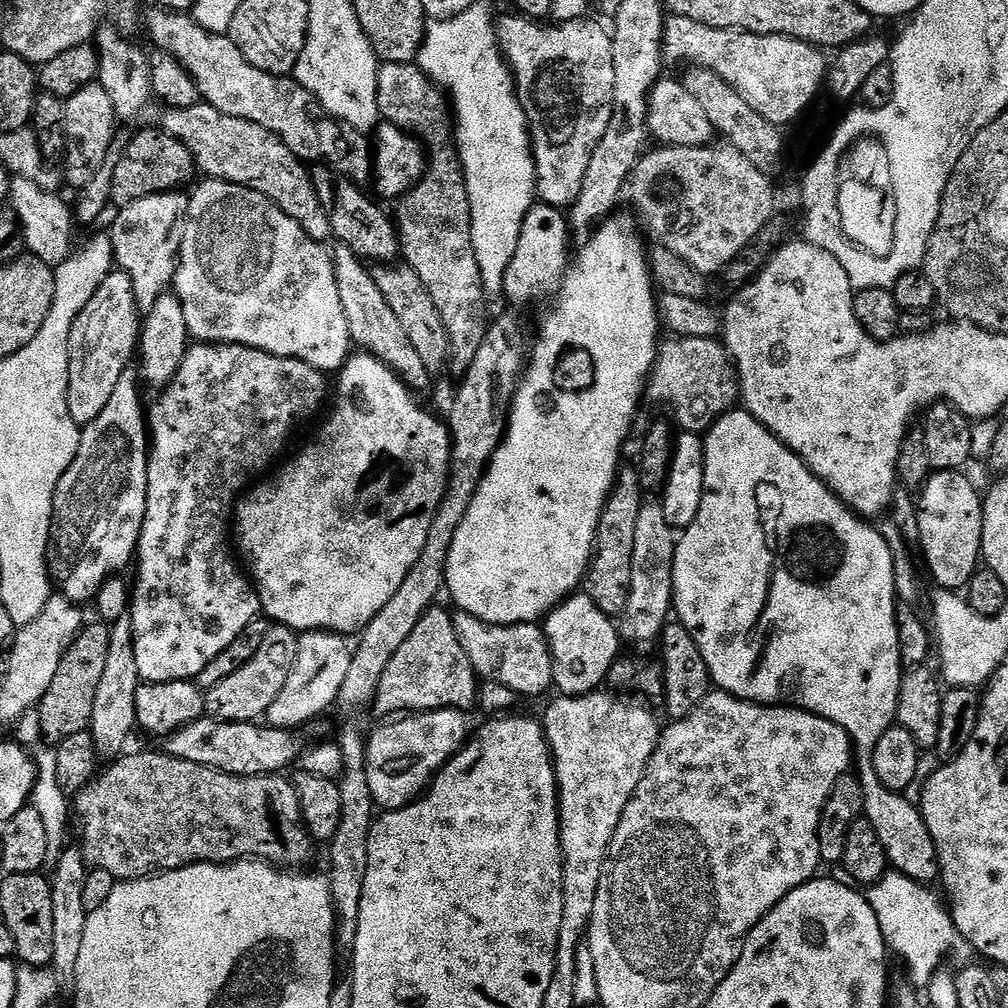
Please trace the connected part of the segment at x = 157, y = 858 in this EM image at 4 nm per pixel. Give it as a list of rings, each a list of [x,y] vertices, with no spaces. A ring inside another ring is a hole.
[[[163,750],[157,752],[136,752],[133,756],[129,754],[121,755],[111,761],[108,768],[99,773],[96,779],[82,789],[75,797],[74,812],[80,815],[80,843],[84,859],[92,868],[110,870],[117,881],[127,882],[130,880],[146,880],[149,876],[155,876],[161,872],[173,872],[179,868],[185,868],[191,864],[230,864],[237,860],[247,860],[255,858],[261,862],[267,862],[273,866],[279,866],[284,870],[296,870],[312,856],[314,841],[308,835],[307,828],[304,827],[304,815],[300,813],[300,799],[296,793],[295,783],[291,779],[287,780],[287,775],[273,774],[270,776],[231,776],[225,772],[219,772],[206,766],[198,766],[198,762],[186,762],[182,758],[174,758]]]

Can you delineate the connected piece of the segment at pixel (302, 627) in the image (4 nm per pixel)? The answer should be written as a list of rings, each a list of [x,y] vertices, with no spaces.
[[[362,351],[349,355],[334,380],[332,413],[329,414],[328,421],[321,426],[316,440],[310,441],[293,460],[285,459],[279,465],[281,468],[275,469],[276,476],[269,475],[264,478],[269,480],[261,479],[239,497],[234,509],[234,536],[235,539],[236,536],[240,539],[240,552],[245,560],[243,563],[245,565],[248,563],[252,567],[250,576],[254,581],[256,593],[260,595],[261,613],[273,625],[281,624],[297,634],[301,632],[359,633],[372,621],[374,614],[378,614],[378,610],[382,610],[382,606],[386,606],[386,602],[394,598],[398,586],[402,586],[406,574],[410,574],[410,566],[418,562],[418,554],[422,554],[422,546],[426,546],[426,534],[430,531],[430,522],[434,522],[434,514],[438,514],[438,506],[448,485],[448,469],[452,466],[452,437],[447,423],[441,417],[439,420],[434,413],[427,412],[412,396],[415,396],[413,389],[403,384],[378,358]]]

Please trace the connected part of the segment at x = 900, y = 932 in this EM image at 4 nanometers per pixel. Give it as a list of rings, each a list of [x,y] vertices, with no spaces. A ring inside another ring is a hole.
[[[889,870],[879,882],[867,889],[866,895],[874,914],[878,918],[878,926],[884,935],[884,943],[893,953],[904,959],[906,975],[917,989],[927,989],[932,977],[941,971],[944,959],[951,952],[965,947],[964,939],[954,926],[952,913],[945,901],[932,893],[931,887],[925,886],[902,875],[901,872]]]

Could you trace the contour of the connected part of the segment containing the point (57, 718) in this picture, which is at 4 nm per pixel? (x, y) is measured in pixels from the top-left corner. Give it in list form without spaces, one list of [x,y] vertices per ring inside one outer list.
[[[95,623],[80,629],[76,641],[68,647],[58,665],[54,682],[50,682],[50,690],[46,690],[40,699],[38,713],[41,718],[41,734],[49,745],[58,745],[73,734],[89,731],[94,714],[94,697],[98,691],[98,682],[106,671],[106,650],[110,646],[109,629],[103,623]]]

